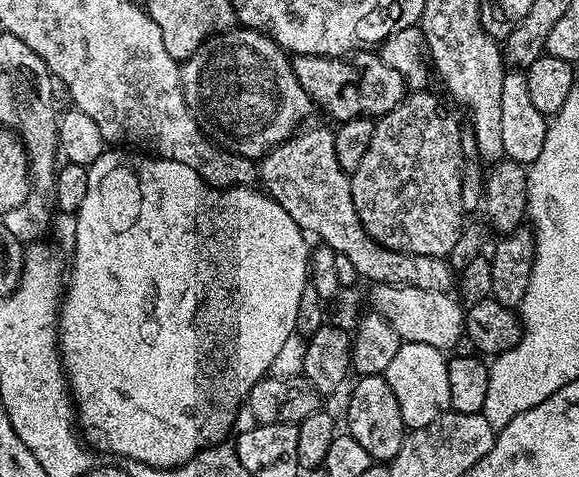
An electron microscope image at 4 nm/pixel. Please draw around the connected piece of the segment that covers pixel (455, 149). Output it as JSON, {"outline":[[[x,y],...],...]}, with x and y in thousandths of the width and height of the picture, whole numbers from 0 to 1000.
{"outline":[[[715,193],[698,201],[686,224],[648,252],[637,314],[630,314],[623,348],[604,363],[610,432],[617,440],[617,457],[623,457],[623,474],[658,516],[715,537],[772,541],[803,476],[803,442],[796,423],[796,260],[765,229],[755,203],[737,193]]]}

